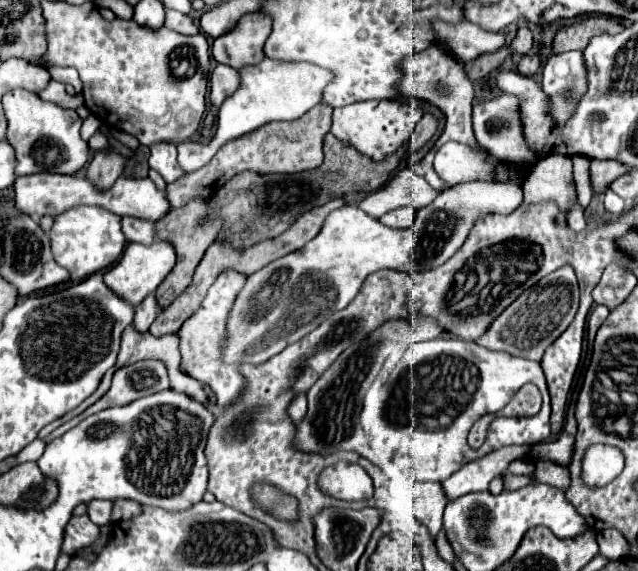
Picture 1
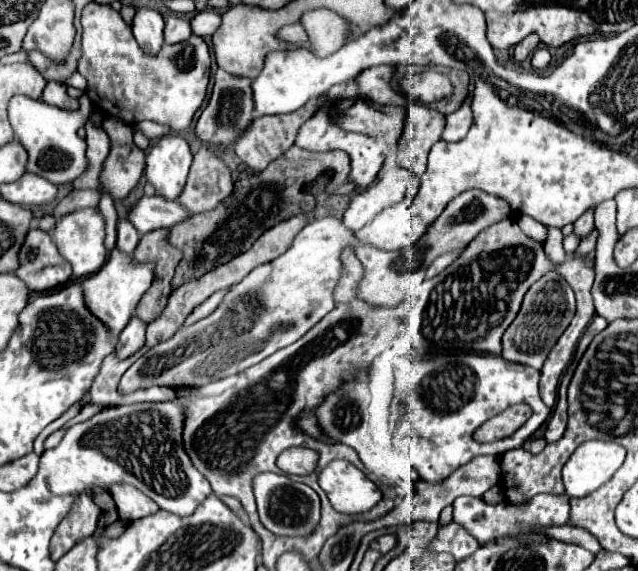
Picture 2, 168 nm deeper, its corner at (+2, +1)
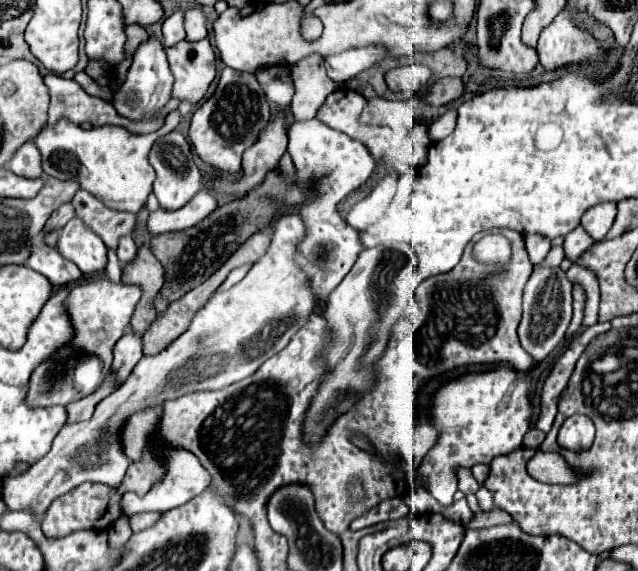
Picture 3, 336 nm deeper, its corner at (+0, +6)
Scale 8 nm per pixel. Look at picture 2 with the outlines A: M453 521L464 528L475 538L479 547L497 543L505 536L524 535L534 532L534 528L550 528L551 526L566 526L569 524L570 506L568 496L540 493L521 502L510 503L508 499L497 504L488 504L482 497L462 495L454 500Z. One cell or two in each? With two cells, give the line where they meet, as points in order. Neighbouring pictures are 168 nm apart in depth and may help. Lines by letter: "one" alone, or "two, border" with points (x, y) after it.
A: one

